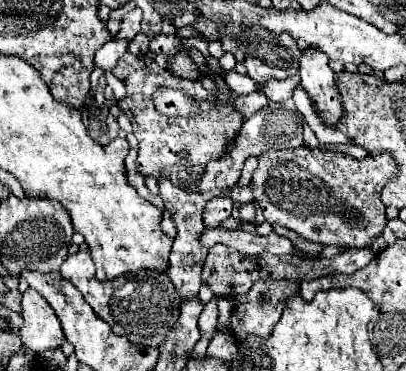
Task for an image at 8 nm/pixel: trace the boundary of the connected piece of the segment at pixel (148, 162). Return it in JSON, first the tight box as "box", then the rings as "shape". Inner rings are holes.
{"box":[114,50,244,186],"shape":[[[128,50],[122,58],[120,64],[116,66],[114,72],[116,78],[122,78],[122,82],[126,84],[126,98],[118,102],[118,108],[122,104],[124,110],[130,110],[132,116],[132,128],[134,128],[134,136],[140,142],[138,148],[138,172],[142,176],[152,176],[156,180],[160,178],[170,178],[174,180],[176,176],[180,176],[180,182],[186,186],[192,186],[192,180],[200,180],[204,174],[206,164],[211,160],[216,160],[222,156],[224,152],[224,144],[232,138],[238,136],[240,126],[244,122],[244,116],[228,104],[222,104],[220,109],[213,109],[207,113],[197,113],[193,115],[193,120],[184,120],[184,118],[168,118],[168,116],[160,116],[152,104],[152,92],[161,87],[169,88],[186,88],[186,92],[192,92],[192,97],[197,101],[208,100],[214,102],[215,98],[204,89],[198,80],[190,80],[180,78],[176,74],[172,74],[170,70],[160,68],[150,56],[132,56],[132,52]],[[186,150],[188,156],[188,164],[184,164],[184,160],[180,160],[180,152]]]}

